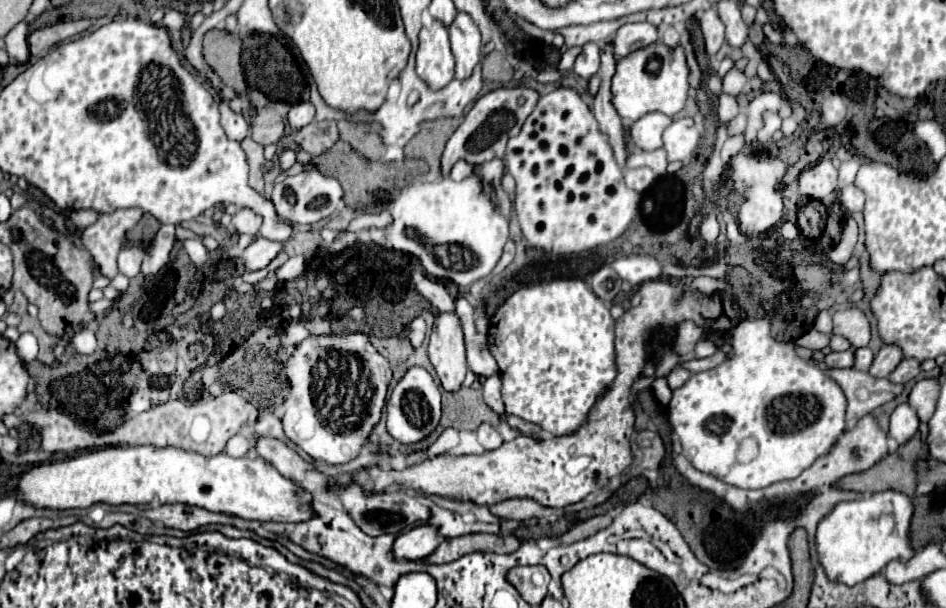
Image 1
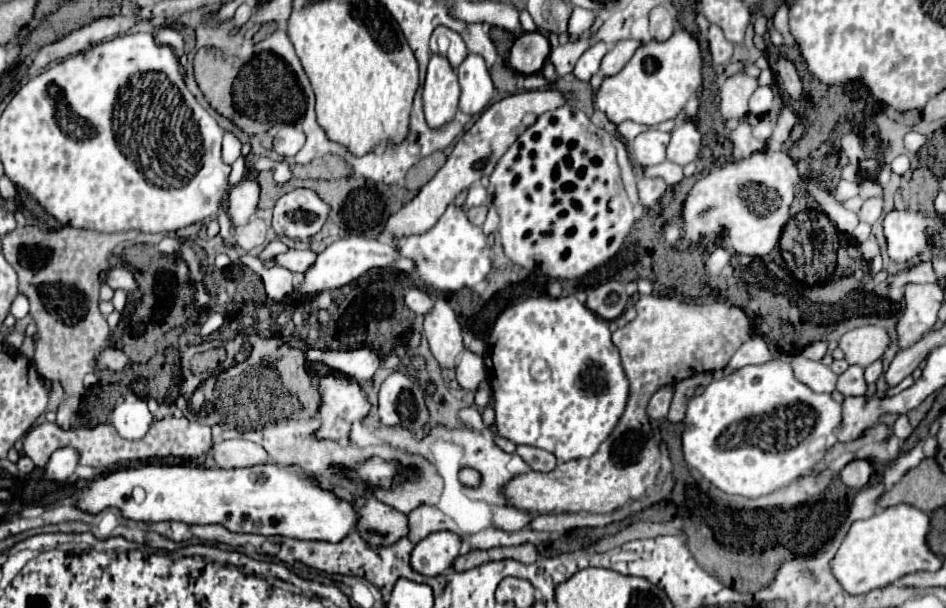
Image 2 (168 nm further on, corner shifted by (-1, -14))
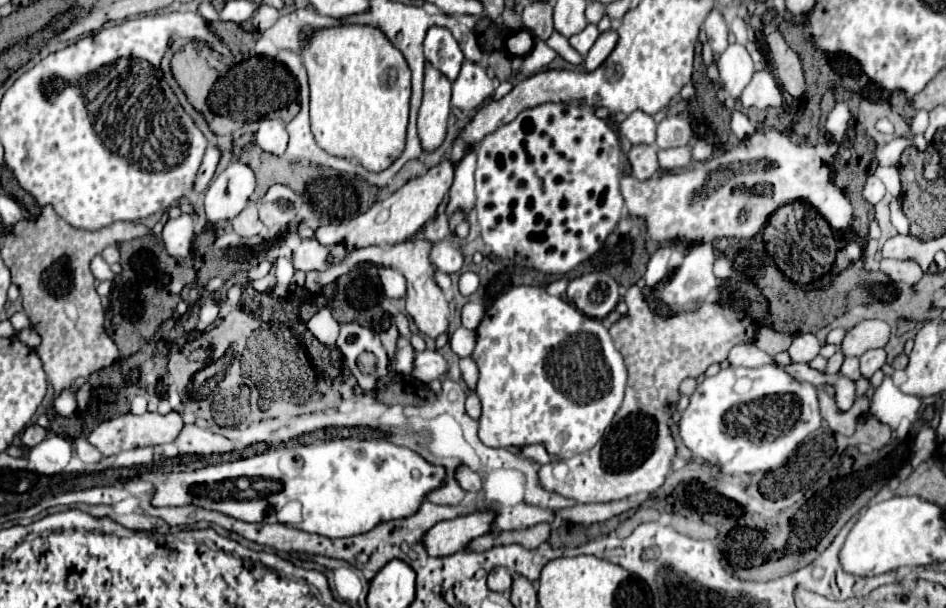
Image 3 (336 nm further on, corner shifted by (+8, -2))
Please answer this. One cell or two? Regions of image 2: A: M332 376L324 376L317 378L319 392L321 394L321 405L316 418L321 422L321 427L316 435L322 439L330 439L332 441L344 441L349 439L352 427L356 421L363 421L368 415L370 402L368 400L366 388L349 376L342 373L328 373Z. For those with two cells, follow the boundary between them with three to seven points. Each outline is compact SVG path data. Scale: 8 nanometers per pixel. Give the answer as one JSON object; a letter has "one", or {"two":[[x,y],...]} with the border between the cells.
{"A":"one"}

